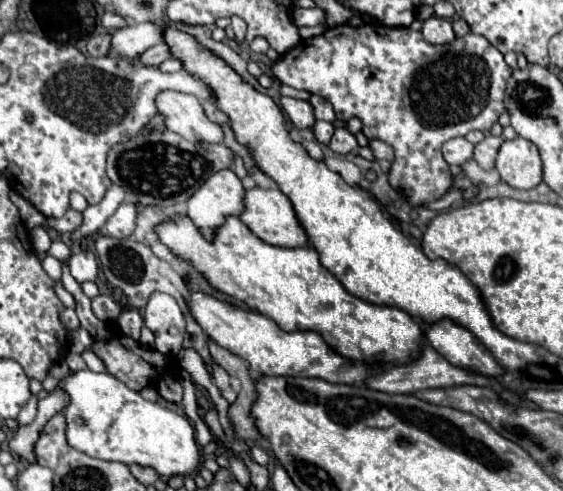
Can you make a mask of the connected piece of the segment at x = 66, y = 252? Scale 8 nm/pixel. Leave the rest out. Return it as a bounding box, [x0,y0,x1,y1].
[48,240,70,262]

